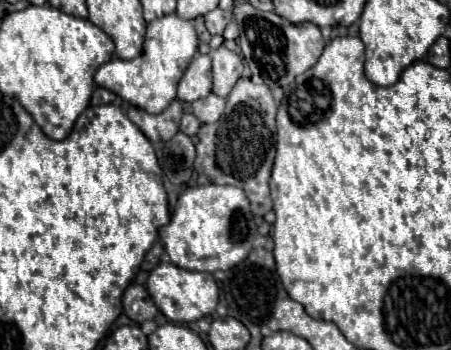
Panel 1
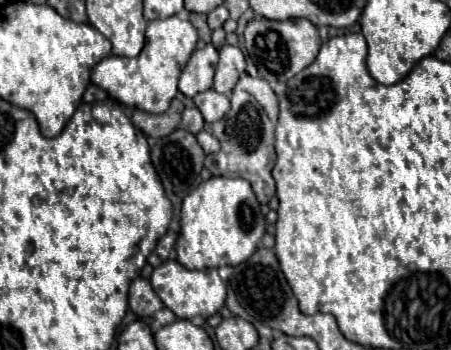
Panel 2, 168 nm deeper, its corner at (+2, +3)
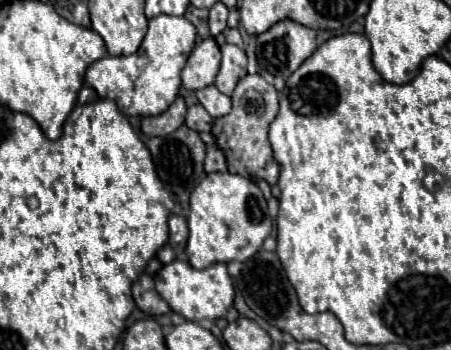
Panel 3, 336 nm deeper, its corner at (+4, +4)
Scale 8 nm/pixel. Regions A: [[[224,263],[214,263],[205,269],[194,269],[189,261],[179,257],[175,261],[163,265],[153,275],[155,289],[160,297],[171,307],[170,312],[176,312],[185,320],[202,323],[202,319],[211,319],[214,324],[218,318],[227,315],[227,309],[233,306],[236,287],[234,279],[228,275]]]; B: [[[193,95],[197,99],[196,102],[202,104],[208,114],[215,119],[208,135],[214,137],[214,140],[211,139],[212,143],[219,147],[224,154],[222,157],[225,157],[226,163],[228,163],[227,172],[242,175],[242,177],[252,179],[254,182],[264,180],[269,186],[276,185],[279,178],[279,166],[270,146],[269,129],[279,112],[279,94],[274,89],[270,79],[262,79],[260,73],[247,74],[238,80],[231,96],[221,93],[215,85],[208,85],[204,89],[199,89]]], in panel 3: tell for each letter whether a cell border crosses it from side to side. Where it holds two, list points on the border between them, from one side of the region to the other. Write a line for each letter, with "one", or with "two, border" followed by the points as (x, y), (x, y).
A: one
B: two, border (231, 96), (232, 106), (230, 110), (215, 120)

